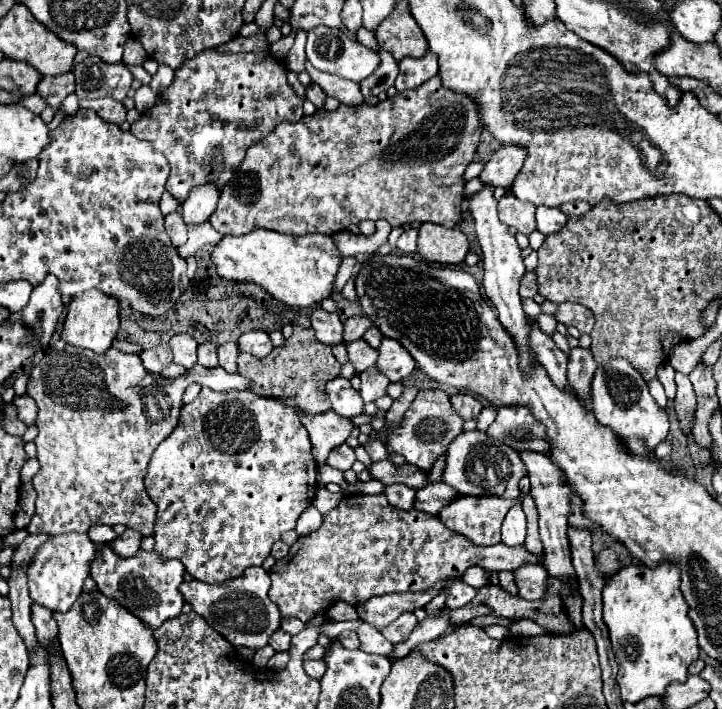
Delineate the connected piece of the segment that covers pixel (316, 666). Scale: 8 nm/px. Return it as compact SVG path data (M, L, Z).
M306 660L304 662L304 670L310 678L316 678L320 680L320 676L324 674L324 662L322 660Z

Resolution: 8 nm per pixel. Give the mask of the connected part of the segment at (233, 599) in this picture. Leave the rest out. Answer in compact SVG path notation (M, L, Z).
M262 566L246 568L242 576L226 580L224 584L204 584L200 580L190 580L180 586L180 592L186 602L192 604L194 612L204 616L204 620L216 628L230 644L262 648L268 644L270 632L280 626L280 612L276 604L268 598L270 576Z

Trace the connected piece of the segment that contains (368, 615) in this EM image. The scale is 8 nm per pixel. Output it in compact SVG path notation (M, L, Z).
M448 580L436 584L428 592L406 592L406 594L384 594L372 596L366 602L356 604L356 612L360 620L372 624L374 628L382 630L386 624L394 622L402 612L414 612L416 608L424 608L444 586Z

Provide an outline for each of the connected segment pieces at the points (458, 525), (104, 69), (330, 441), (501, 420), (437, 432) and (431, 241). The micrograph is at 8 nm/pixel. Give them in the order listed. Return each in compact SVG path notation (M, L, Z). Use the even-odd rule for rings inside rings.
M460 496L440 512L440 520L454 532L468 536L472 542L492 546L500 542L500 526L517 499L495 496Z
M88 56L84 62L76 64L74 74L78 98L124 100L134 80L126 64L108 64L98 56Z
M332 410L326 412L324 416L304 416L302 412L298 412L298 416L310 434L312 454L318 466L324 466L330 450L344 444L352 428L356 428L350 418L336 416L336 412Z
M500 408L496 420L486 430L492 438L512 446L514 450L538 450L546 452L548 444L544 442L544 428L536 424L526 408Z
M420 390L406 410L400 426L388 436L388 450L406 458L408 464L414 464L420 470L430 470L434 460L440 454L446 454L448 444L462 432L462 420L456 416L450 404L450 396L442 390Z
M426 222L418 232L418 254L428 262L460 264L470 250L468 238L460 228L436 226L432 222Z

